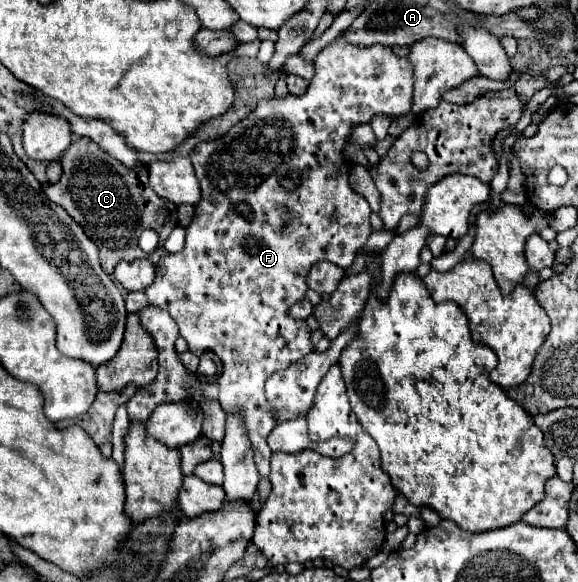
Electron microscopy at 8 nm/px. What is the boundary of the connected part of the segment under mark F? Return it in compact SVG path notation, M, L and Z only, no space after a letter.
M336 39L336 41L332 41L328 47L324 47L320 51L320 55L314 61L314 67L316 67L316 75L310 81L310 87L308 87L308 91L304 95L300 95L300 97L286 95L286 97L262 99L256 105L256 109L246 119L236 123L226 135L222 135L222 137L218 137L214 141L202 141L202 143L198 143L192 149L190 161L194 165L196 177L200 181L202 199L194 207L192 223L186 227L186 245L184 245L184 249L180 253L168 253L166 257L162 257L160 263L156 265L156 279L154 279L154 283L144 289L144 295L148 297L150 305L166 309L170 313L170 317L178 323L180 335L188 341L192 353L202 355L202 351L214 351L222 359L224 373L218 379L218 383L220 383L218 401L220 401L222 409L228 415L240 415L240 419L244 421L244 429L246 429L246 435L248 435L248 439L252 443L252 451L254 451L254 463L256 463L256 469L258 469L262 479L268 479L268 475L270 475L270 455L272 455L270 447L266 445L266 437L276 427L276 421L272 417L272 407L270 407L270 403L266 401L266 395L264 395L266 377L270 377L278 369L290 367L292 363L296 363L298 359L306 357L312 351L310 329L306 327L304 321L292 319L288 315L288 309L290 309L292 303L300 301L304 297L304 293L308 291L308 287L306 287L306 273L310 271L310 267L314 263L330 261L330 263L334 263L334 265L338 265L342 269L348 269L352 265L352 261L354 261L354 253L366 243L366 239L372 233L372 227L370 227L370 213L372 211L370 211L366 199L352 191L352 187L348 183L348 163L342 157L342 149L344 149L344 145L348 141L350 129L352 129L352 125L368 123L374 115L380 115L380 113L400 117L400 115L410 113L410 109L412 109L412 69L410 69L410 63L406 59L396 57L390 47L366 47L366 49L360 49L360 47L354 47L350 43L344 43L342 39Z

